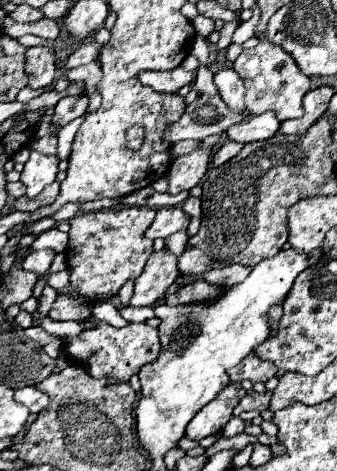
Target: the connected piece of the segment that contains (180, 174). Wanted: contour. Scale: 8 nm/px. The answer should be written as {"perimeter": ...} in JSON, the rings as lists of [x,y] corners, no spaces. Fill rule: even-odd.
{"perimeter":[[[202,145],[188,155],[176,157],[166,173],[168,193],[178,195],[180,191],[190,191],[194,185],[198,185],[208,169],[208,161],[210,161],[210,149],[204,149]]]}

